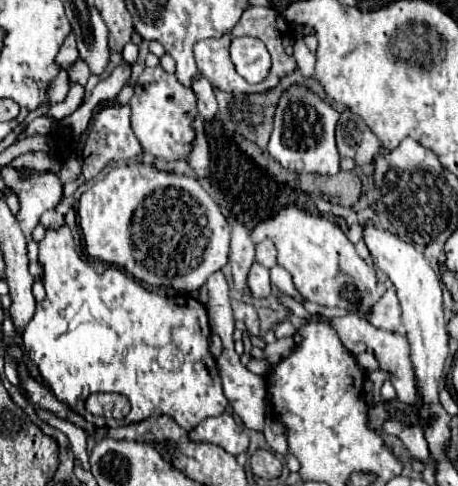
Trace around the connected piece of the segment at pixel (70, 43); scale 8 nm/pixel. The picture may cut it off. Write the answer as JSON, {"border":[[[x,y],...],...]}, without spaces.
{"border":[[[70,33],[68,37],[66,37],[66,41],[64,41],[64,45],[60,47],[60,53],[58,53],[58,57],[56,57],[56,61],[60,63],[60,67],[62,69],[68,69],[74,61],[78,59],[78,49],[76,49],[76,35],[74,33]]]}

